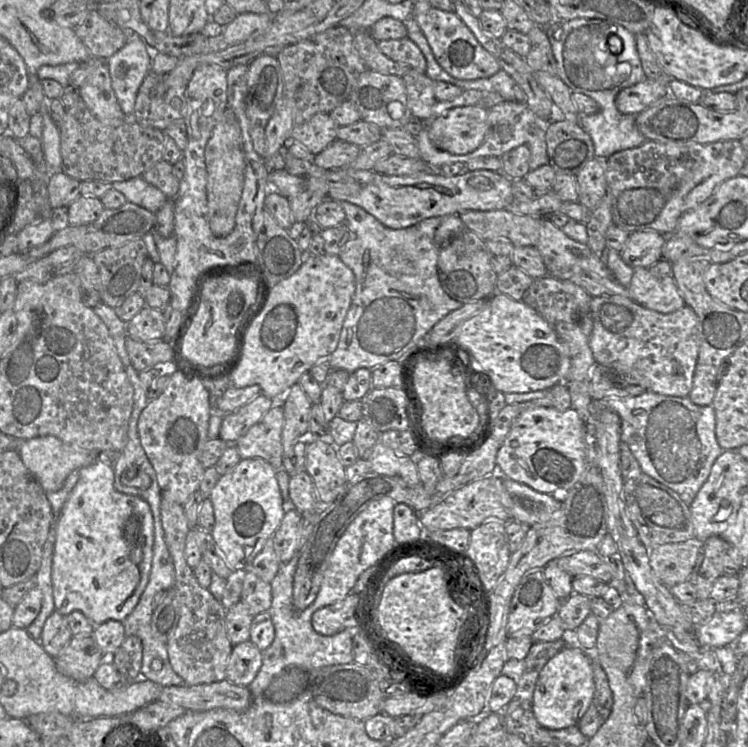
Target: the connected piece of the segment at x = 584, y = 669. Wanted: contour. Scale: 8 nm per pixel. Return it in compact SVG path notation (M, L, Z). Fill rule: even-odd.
M567 645L541 669L533 693L533 713L542 726L551 730L576 726L589 708L594 692L589 653L578 645Z

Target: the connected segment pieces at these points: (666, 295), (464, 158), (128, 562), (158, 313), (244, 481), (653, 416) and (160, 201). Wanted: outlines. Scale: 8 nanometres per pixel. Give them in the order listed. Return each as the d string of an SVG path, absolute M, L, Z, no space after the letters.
M633 268L633 276L627 286L632 300L642 306L666 314L686 306L674 278L657 277L648 268Z
M507 101L488 109L488 130L482 144L466 155L453 155L456 161L468 162L482 157L501 157L510 150L526 145L531 139L532 127L544 127L549 120L539 118L526 102Z
M98 458L78 474L56 528L51 576L55 611L65 616L80 611L95 626L108 620L122 622L149 581L154 516L147 501L116 490L115 472L107 461Z
M145 306L126 323L127 336L141 341L164 340L165 318L161 310Z
M261 458L241 459L228 473L222 475L212 489L208 499L212 502L215 523L210 534L230 568L245 570L272 538L285 515L283 498L276 477L276 469Z
M645 392L635 397L605 397L594 401L594 414L601 409L609 409L620 416L621 442L628 445L642 472L675 491L689 506L709 477L714 462L724 451L716 439L713 406L696 405L688 397Z
M141 176L113 182L112 188L124 194L128 202L152 213L157 213L168 199L160 189L146 182Z

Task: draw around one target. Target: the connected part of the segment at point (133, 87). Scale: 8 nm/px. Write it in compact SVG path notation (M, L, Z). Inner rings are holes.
M132 30L124 31L128 37L127 43L109 58L98 59L107 61L111 84L117 101L120 105L121 110L125 114L128 114L128 116L125 118L125 122L136 123L136 119L132 115L132 112L134 110L137 93L145 76L152 69L153 59L150 58L147 52L148 44L137 33Z

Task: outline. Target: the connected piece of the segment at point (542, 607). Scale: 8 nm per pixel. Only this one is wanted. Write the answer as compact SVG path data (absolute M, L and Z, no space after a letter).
M542 569L527 571L510 603L507 631L510 636L530 635L560 608L561 600L544 579Z

